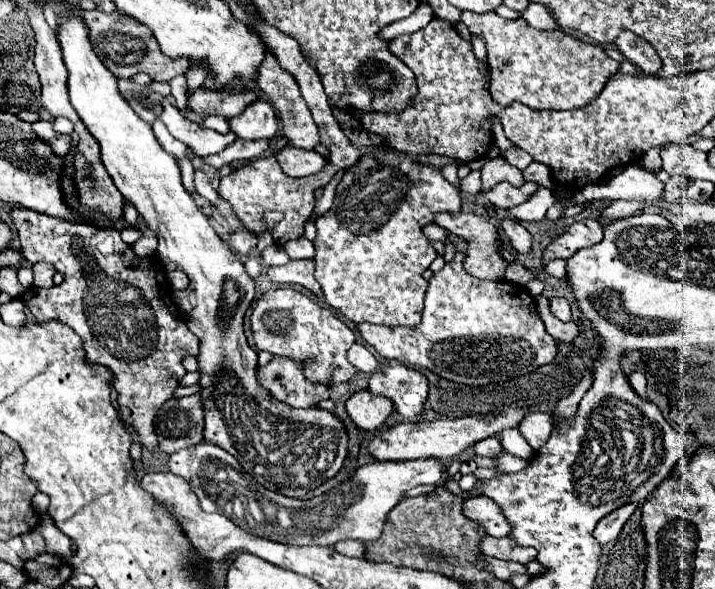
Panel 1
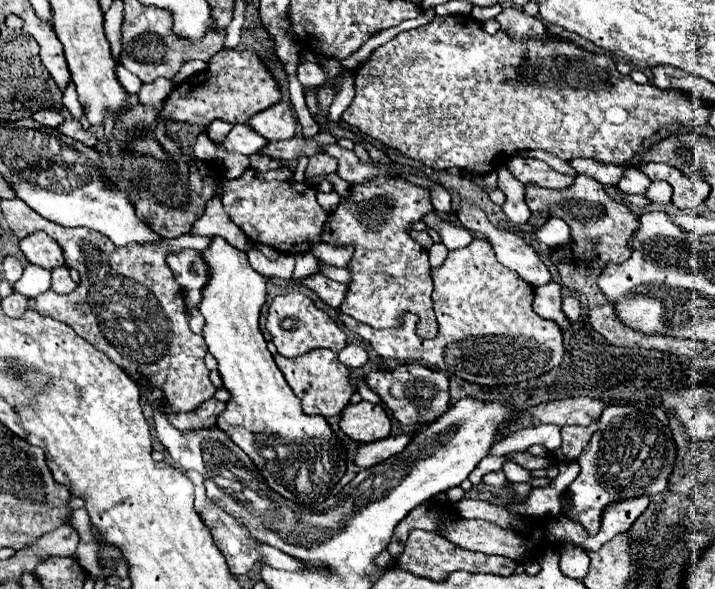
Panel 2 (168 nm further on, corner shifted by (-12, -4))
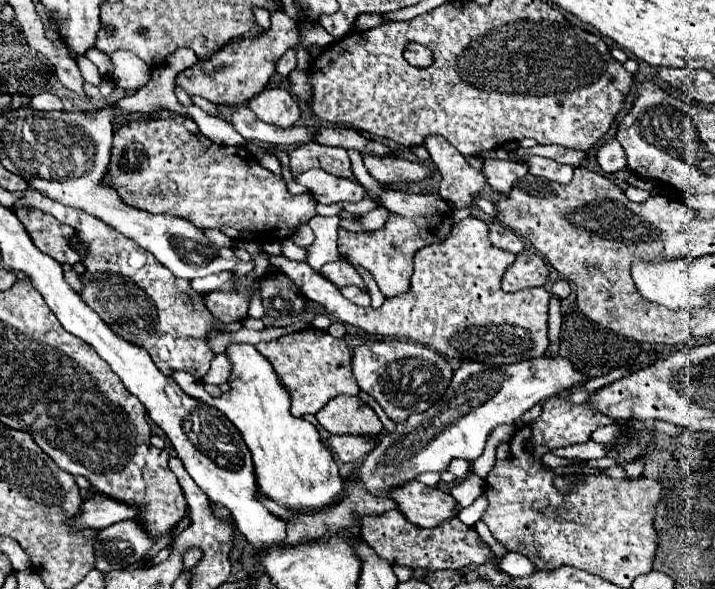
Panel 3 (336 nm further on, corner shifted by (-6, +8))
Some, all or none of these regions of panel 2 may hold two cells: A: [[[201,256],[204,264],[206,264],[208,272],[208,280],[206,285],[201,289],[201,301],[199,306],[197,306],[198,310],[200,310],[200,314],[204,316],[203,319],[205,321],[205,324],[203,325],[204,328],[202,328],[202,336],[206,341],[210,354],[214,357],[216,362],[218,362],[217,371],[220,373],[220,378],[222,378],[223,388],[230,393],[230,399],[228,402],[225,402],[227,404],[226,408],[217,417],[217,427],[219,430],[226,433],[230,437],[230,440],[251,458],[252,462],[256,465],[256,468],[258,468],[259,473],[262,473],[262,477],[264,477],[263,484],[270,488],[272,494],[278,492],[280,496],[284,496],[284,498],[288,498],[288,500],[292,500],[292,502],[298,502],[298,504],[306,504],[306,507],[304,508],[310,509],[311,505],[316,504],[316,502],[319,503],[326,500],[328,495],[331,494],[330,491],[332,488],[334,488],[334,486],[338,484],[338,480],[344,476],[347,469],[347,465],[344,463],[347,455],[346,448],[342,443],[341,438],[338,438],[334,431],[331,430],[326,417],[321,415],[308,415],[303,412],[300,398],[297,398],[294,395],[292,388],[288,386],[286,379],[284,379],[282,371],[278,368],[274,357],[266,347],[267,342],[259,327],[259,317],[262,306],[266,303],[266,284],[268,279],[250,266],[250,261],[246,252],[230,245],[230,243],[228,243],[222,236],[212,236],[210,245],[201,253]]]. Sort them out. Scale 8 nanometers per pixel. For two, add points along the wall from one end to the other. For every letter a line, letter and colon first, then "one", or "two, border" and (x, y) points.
A: one

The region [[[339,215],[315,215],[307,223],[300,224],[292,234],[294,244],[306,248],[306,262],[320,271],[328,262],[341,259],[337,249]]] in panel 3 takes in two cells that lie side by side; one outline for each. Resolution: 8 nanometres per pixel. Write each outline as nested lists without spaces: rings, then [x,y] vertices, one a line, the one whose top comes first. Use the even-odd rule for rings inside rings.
[[[315,215],[309,220],[308,226],[312,228],[315,240],[311,246],[307,246],[308,254],[306,262],[320,271],[320,268],[328,262],[341,259],[337,249],[337,236],[340,221],[339,215],[321,216]]]
[[[304,223],[296,227],[296,231],[292,234],[291,239],[294,241],[294,244],[307,248],[307,246],[311,246],[314,242],[315,235],[312,228],[308,226],[308,223]]]

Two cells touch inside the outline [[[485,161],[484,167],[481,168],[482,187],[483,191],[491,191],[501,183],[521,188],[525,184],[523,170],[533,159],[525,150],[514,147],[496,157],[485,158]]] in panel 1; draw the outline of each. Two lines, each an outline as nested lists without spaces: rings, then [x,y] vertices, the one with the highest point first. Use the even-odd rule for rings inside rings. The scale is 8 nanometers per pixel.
[[[514,147],[506,152],[504,151],[504,153],[501,153],[501,156],[507,159],[512,166],[516,166],[516,168],[521,171],[527,168],[533,161],[532,156],[530,156],[528,152],[518,147]]]
[[[501,155],[485,158],[486,163],[481,168],[481,181],[483,191],[491,191],[497,184],[507,183],[512,187],[521,188],[525,184],[523,171],[512,166],[507,159]]]

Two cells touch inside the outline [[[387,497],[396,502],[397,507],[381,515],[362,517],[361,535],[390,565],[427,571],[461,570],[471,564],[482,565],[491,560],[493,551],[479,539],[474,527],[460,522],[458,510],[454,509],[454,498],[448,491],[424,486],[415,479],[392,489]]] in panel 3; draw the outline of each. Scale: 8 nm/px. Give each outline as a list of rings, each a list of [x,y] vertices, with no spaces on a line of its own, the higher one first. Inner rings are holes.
[[[416,479],[392,489],[387,497],[396,502],[395,509],[406,520],[418,527],[438,527],[458,515],[458,510],[454,509],[454,498],[448,491],[424,486]]]
[[[396,509],[384,512],[381,515],[365,515],[361,519],[361,535],[363,540],[370,545],[382,559],[386,559],[390,562],[390,565],[408,566],[413,570],[416,568],[427,571],[437,570],[461,570],[462,568],[469,567],[471,564],[482,565],[489,563],[493,556],[491,548],[483,543],[479,539],[479,534],[476,533],[474,527],[466,526],[463,522],[460,522],[458,517],[445,520],[445,523],[441,523],[438,527],[434,528],[422,528],[415,526],[406,517],[402,516],[402,513]]]

